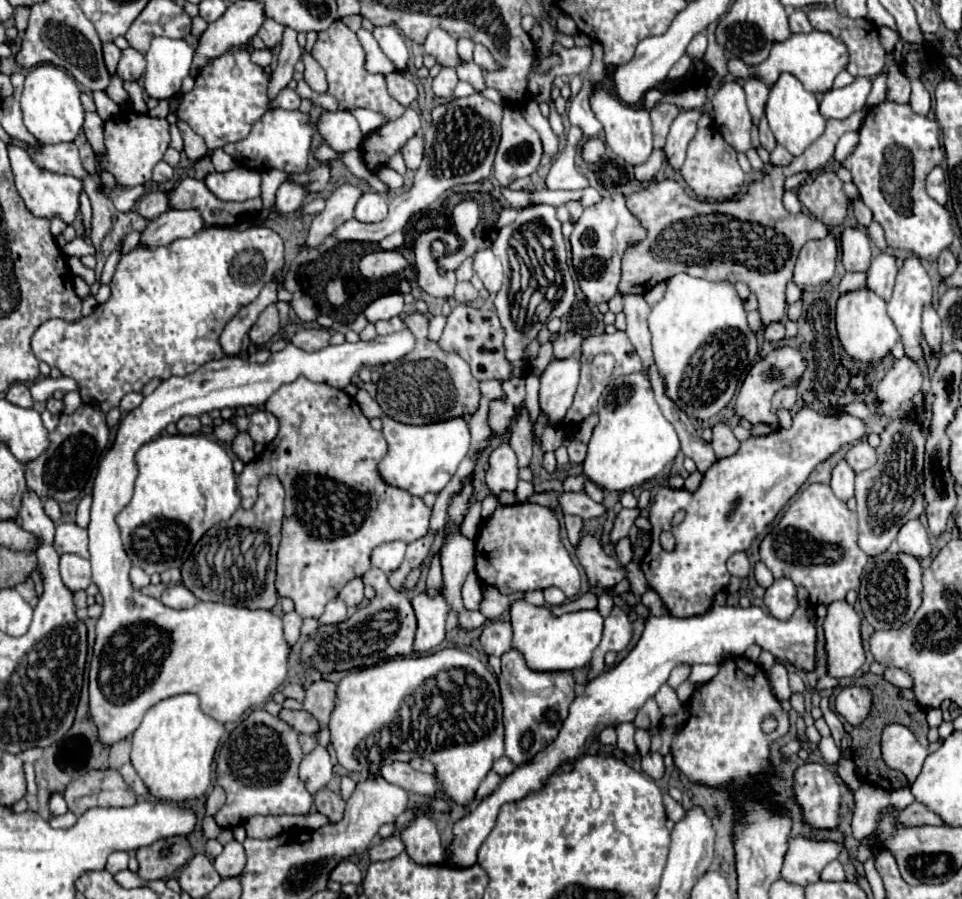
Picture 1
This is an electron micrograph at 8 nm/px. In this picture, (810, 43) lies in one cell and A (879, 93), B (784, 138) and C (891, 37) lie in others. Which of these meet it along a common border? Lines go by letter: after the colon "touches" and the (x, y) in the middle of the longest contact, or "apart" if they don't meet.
A: apart
B: touches (795, 78)
C: apart

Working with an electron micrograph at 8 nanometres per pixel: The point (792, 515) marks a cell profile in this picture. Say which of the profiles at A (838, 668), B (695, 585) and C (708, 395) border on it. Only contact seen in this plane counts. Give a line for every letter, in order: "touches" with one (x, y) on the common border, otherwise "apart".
A: touches (835, 600)
B: touches (796, 495)
C: apart

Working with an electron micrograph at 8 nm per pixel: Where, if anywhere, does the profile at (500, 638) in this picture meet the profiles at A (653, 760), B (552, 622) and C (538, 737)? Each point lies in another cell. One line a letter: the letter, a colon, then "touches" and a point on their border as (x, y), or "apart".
A: apart
B: touches (512, 630)
C: touches (506, 650)

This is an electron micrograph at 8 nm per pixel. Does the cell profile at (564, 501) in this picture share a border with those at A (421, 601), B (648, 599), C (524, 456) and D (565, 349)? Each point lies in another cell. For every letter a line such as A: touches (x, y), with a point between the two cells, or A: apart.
A: apart
B: apart
C: apart
D: apart

